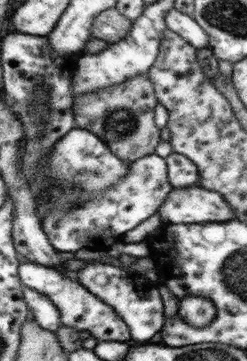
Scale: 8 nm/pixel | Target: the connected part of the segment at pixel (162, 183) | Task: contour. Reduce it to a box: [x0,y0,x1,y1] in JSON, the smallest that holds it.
[41,154,172,252]

